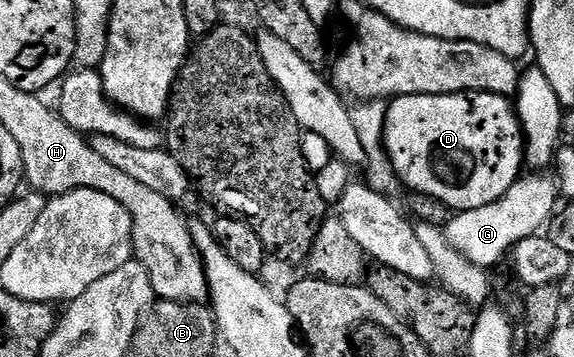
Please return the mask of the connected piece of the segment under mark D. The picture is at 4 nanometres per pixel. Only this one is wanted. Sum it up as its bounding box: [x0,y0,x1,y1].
[383,94,525,212]

